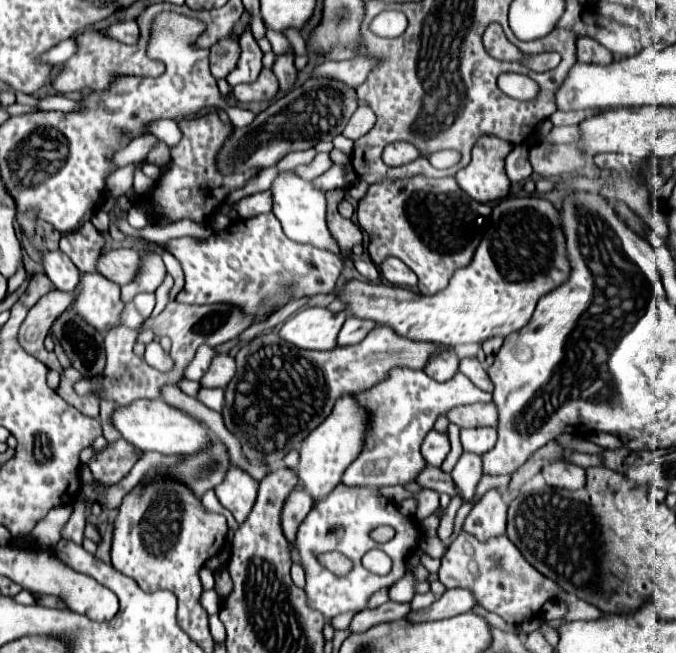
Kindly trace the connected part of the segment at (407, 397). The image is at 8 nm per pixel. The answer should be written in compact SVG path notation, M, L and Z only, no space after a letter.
M409 368L391 370L389 378L359 394L359 402L365 408L369 408L373 424L367 436L365 450L345 470L343 484L381 488L391 484L413 482L415 476L425 466L421 458L421 442L427 436L427 432L433 428L437 416L451 410L453 406L475 404L479 400L487 402L491 398L487 392L479 390L463 374L455 374L451 380L439 384L421 370L409 370Z

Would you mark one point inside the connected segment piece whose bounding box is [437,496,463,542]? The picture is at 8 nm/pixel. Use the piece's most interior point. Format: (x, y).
(445, 531)

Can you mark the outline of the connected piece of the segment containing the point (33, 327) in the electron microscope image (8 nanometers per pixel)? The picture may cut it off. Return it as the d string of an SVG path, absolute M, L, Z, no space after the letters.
M53 290L41 296L39 302L29 310L27 318L23 320L17 340L19 344L37 360L43 360L49 368L61 372L61 366L57 364L55 354L49 354L43 346L43 340L48 335L53 322L65 311L67 306L71 306L73 294L71 292L62 293L60 290Z

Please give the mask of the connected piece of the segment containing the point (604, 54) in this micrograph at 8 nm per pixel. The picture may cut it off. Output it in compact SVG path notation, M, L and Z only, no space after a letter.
M579 38L577 44L577 60L579 62L597 62L597 64L609 64L613 62L611 52L605 46L599 46L599 42L591 38Z

